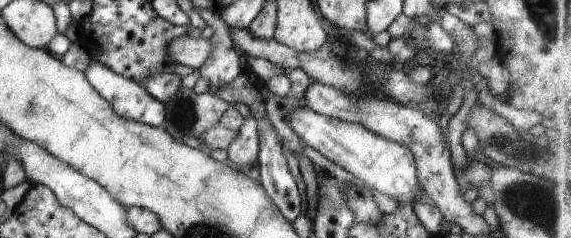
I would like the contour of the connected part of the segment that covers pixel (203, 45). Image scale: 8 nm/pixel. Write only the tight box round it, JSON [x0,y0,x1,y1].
[167,36,211,69]

